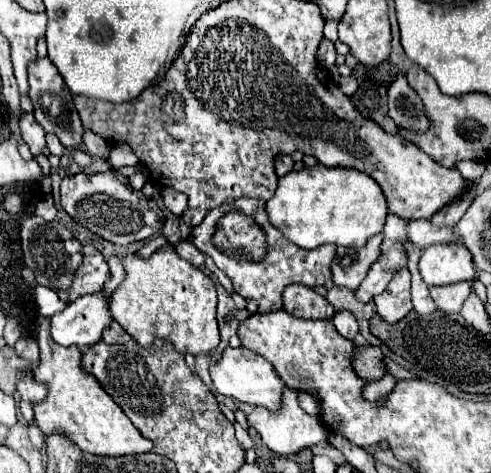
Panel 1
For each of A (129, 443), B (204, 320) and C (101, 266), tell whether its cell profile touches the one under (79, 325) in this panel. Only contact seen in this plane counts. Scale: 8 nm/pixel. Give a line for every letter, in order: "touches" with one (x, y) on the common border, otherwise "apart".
A: touches (55, 340)
B: touches (109, 310)
C: touches (87, 294)

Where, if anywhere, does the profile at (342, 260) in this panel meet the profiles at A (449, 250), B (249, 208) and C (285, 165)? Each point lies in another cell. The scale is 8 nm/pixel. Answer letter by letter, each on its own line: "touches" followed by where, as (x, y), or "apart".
A: apart
B: touches (331, 263)
C: apart

